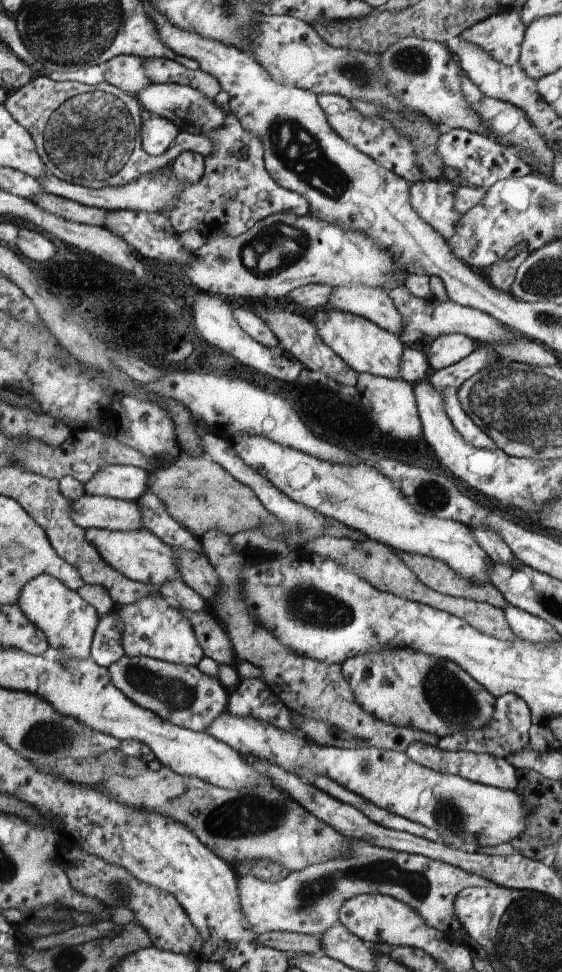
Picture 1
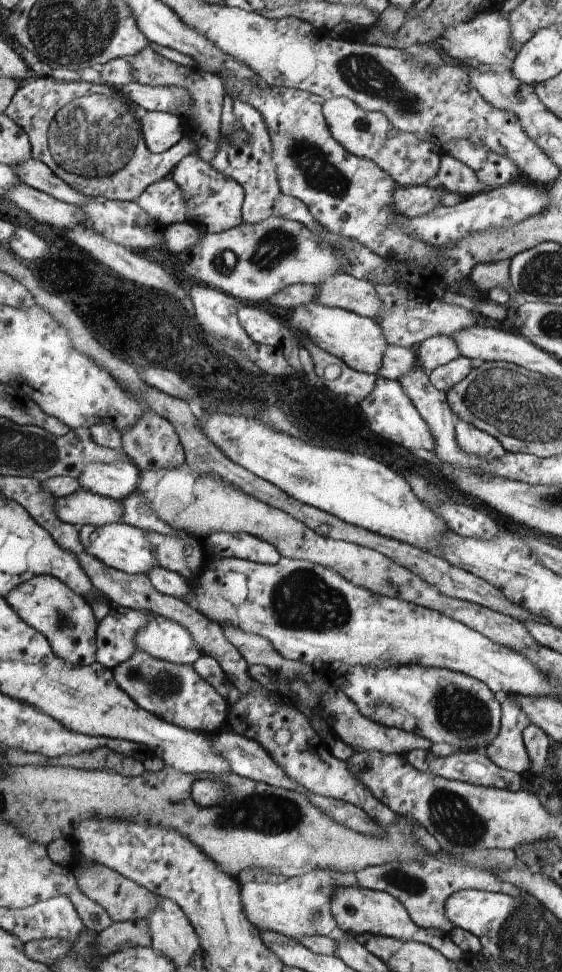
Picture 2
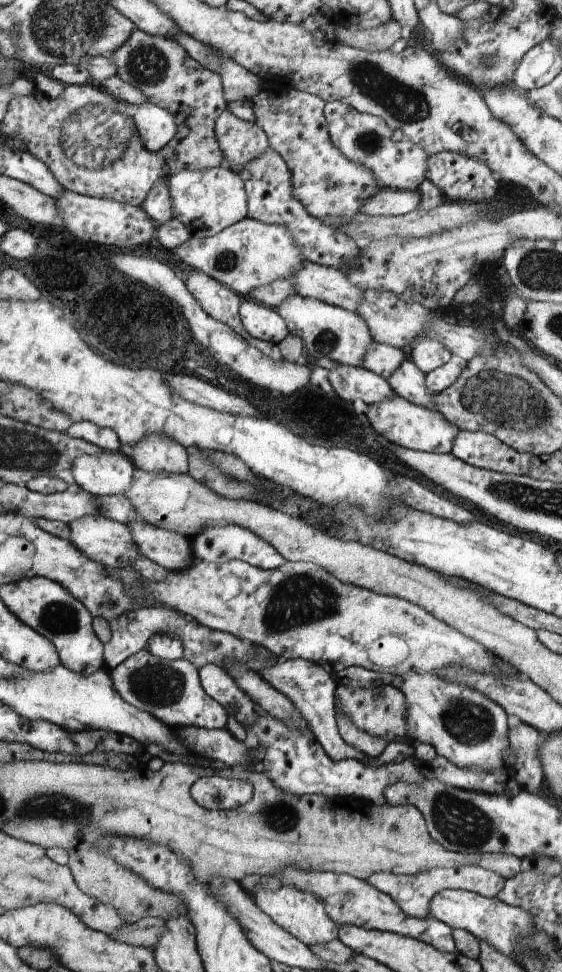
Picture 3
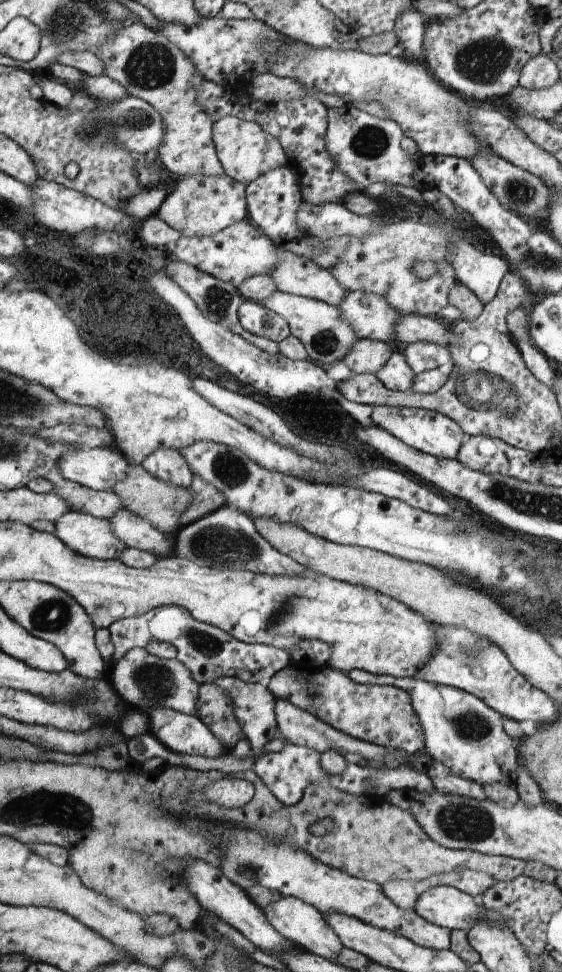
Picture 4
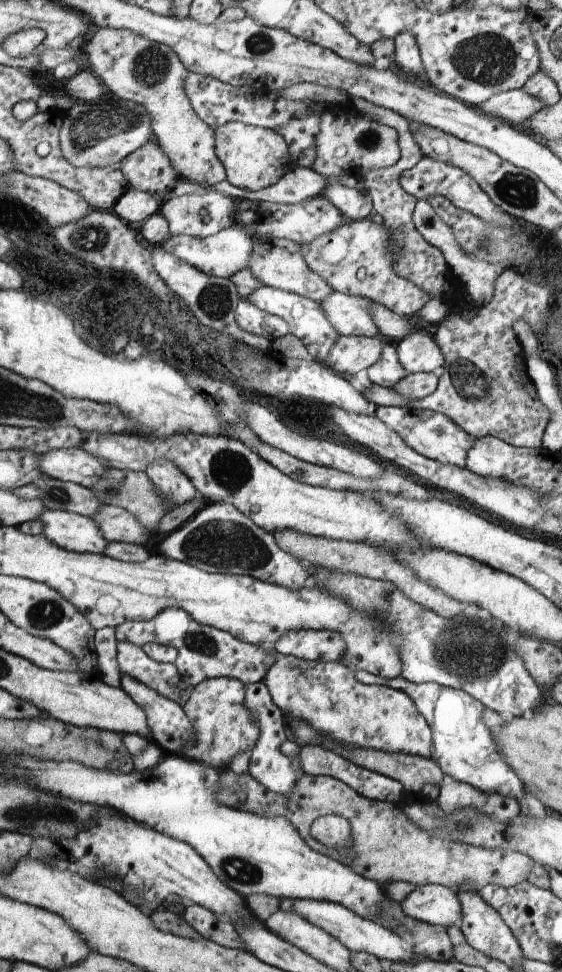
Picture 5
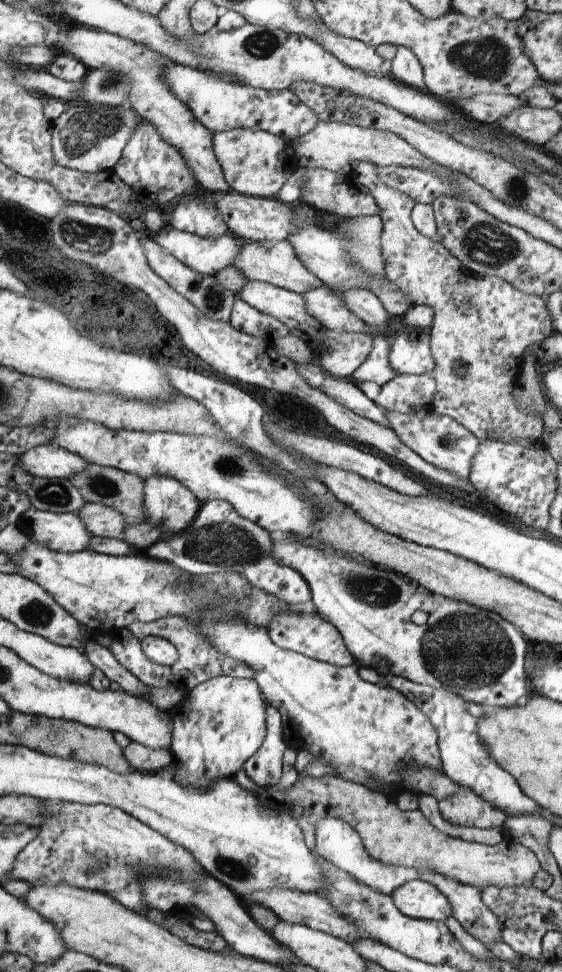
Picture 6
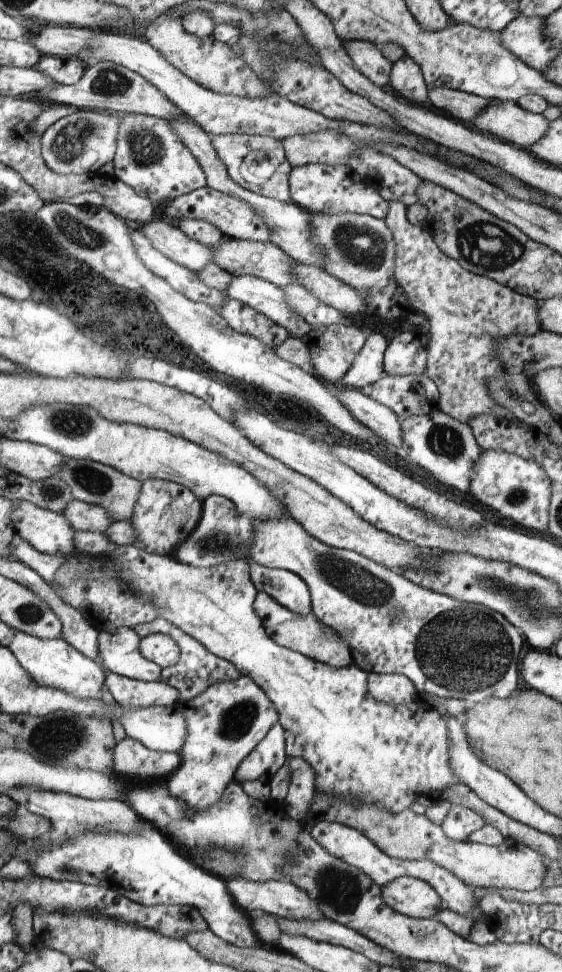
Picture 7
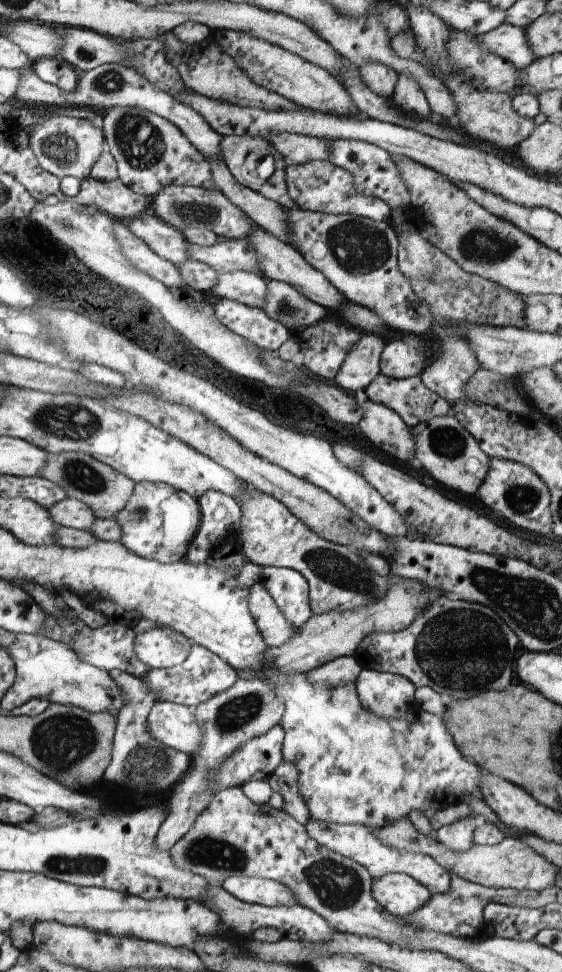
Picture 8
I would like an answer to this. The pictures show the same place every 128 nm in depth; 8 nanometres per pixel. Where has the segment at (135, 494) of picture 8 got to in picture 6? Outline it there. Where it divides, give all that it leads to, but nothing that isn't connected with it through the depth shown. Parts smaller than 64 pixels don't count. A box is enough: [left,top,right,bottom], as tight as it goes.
[142,476,201,538]

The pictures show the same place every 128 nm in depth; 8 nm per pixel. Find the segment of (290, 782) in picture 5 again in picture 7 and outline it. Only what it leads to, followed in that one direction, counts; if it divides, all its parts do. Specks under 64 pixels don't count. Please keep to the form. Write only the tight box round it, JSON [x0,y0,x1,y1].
[233,721,285,785]

